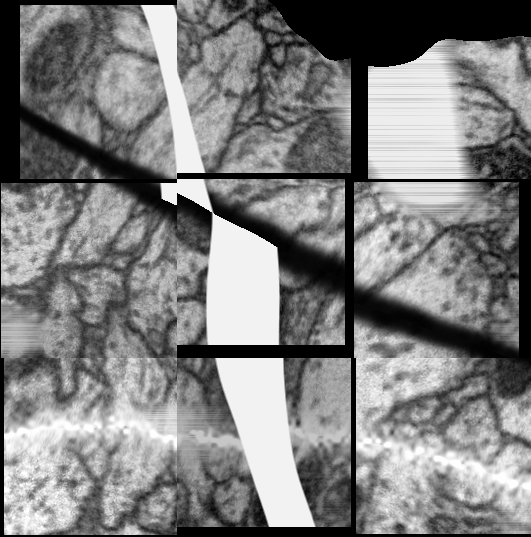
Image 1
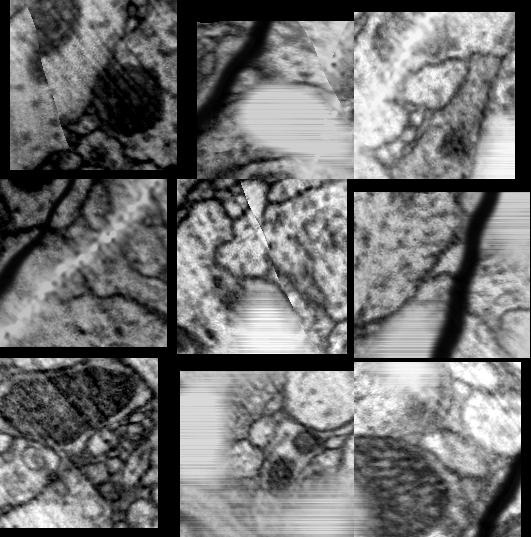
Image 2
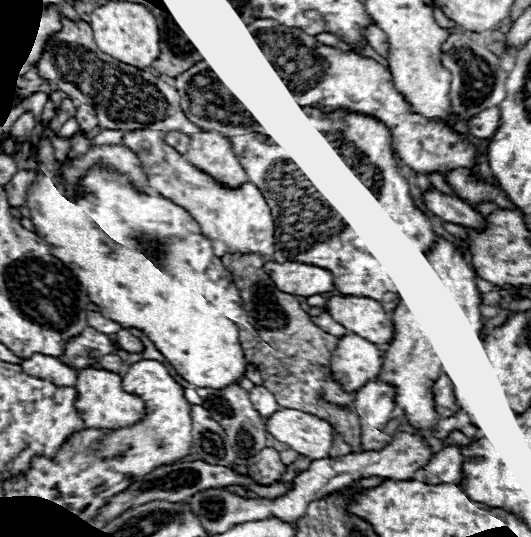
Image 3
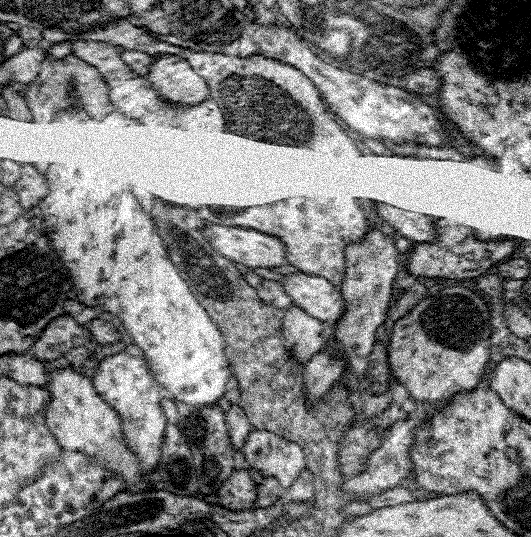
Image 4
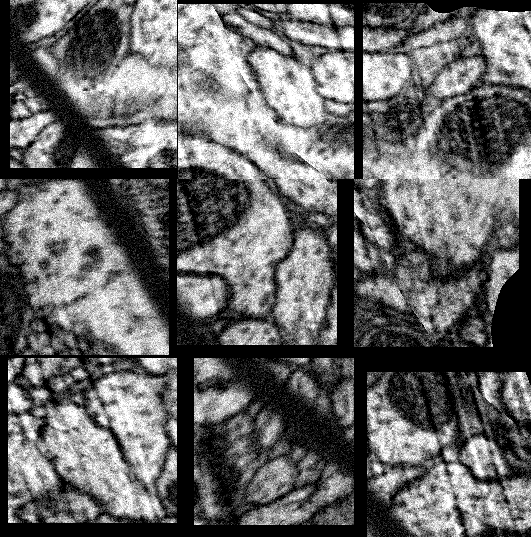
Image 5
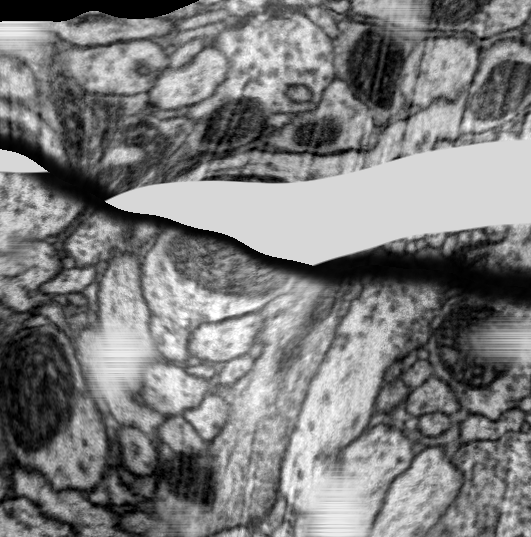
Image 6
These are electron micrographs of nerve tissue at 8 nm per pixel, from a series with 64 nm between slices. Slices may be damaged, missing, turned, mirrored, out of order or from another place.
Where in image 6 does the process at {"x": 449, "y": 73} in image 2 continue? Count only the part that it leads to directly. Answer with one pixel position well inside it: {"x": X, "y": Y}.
{"x": 219, "y": 341}

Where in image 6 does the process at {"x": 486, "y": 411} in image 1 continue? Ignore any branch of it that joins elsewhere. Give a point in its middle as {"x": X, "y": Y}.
{"x": 433, "y": 395}

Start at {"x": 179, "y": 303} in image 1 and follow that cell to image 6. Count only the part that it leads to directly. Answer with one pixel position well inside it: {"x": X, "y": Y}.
{"x": 166, "y": 390}

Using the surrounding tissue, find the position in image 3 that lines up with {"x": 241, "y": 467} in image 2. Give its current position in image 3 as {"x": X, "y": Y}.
{"x": 284, "y": 431}

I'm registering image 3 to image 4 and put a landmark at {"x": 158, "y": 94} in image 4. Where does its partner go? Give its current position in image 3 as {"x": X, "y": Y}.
{"x": 202, "y": 187}

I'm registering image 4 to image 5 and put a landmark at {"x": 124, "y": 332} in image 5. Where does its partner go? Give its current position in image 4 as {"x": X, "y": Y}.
{"x": 144, "y": 308}

